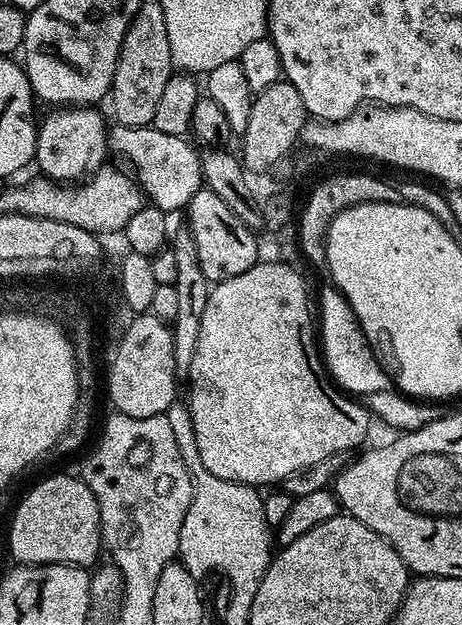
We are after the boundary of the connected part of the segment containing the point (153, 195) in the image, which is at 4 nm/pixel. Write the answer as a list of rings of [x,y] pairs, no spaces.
[[[114,124],[107,133],[108,148],[129,160],[128,168],[148,204],[162,209],[166,215],[173,215],[176,209],[184,210],[189,200],[203,188],[198,150],[193,150],[181,137],[184,136],[164,129],[119,124]]]

